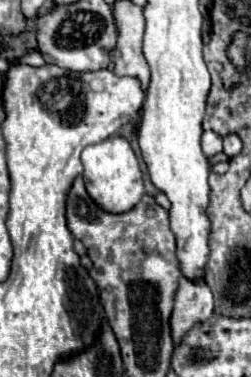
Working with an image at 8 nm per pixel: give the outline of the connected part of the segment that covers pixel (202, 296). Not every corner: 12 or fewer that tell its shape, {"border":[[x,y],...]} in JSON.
{"border":[[179,280],[171,314],[171,336],[183,336],[213,314],[205,282]]}

